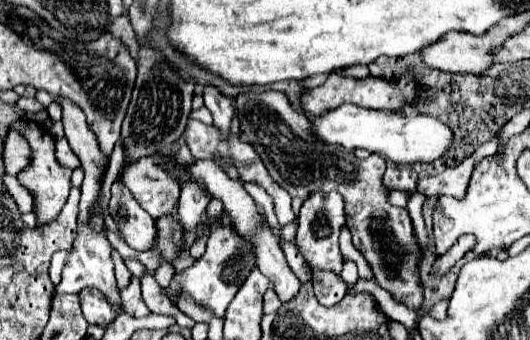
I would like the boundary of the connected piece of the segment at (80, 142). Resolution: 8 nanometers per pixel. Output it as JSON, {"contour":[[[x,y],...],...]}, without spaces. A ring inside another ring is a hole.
{"contour":[[[53,99],[53,101],[61,105],[65,137],[85,171],[85,179],[81,185],[81,203],[79,203],[79,221],[85,223],[97,199],[99,177],[105,167],[105,157],[97,145],[93,131],[85,123],[85,113],[77,105],[69,103],[69,99]]]}

